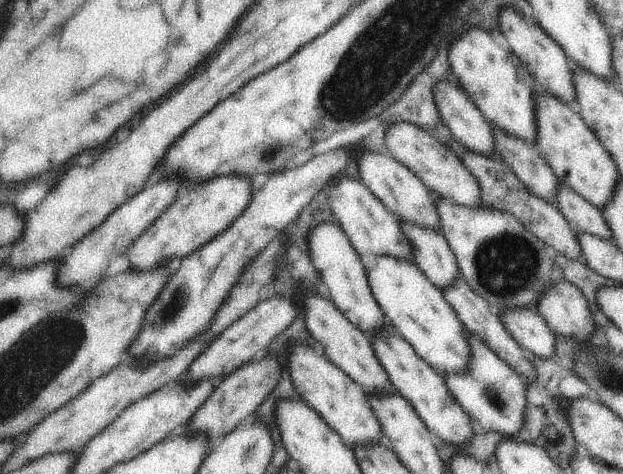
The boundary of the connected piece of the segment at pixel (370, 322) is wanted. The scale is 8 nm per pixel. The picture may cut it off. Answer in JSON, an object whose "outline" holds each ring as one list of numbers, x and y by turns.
{"outline":[[333,222,320,224,311,229,308,241,311,261,320,271,319,279,322,281,324,291,338,311,365,335,375,334,377,329,381,330,388,319,373,296,368,273,363,266,360,254,351,246,342,228]]}

